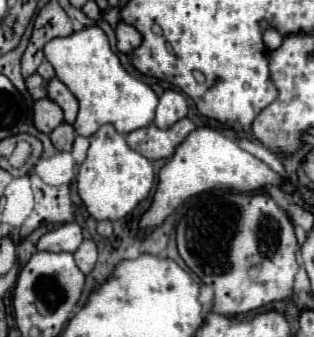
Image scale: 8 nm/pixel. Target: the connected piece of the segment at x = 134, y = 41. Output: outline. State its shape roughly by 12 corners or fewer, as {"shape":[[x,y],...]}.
{"shape":[[118,24],[118,50],[132,54],[142,44],[140,32]]}

